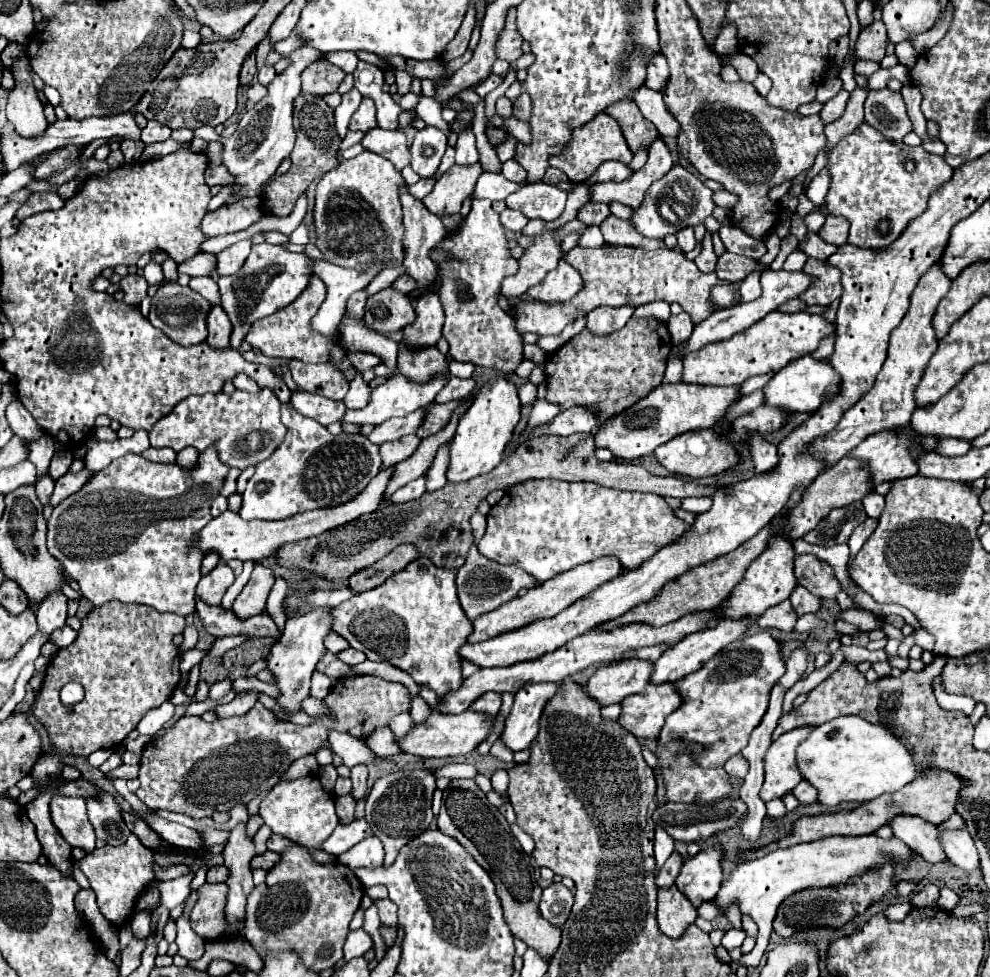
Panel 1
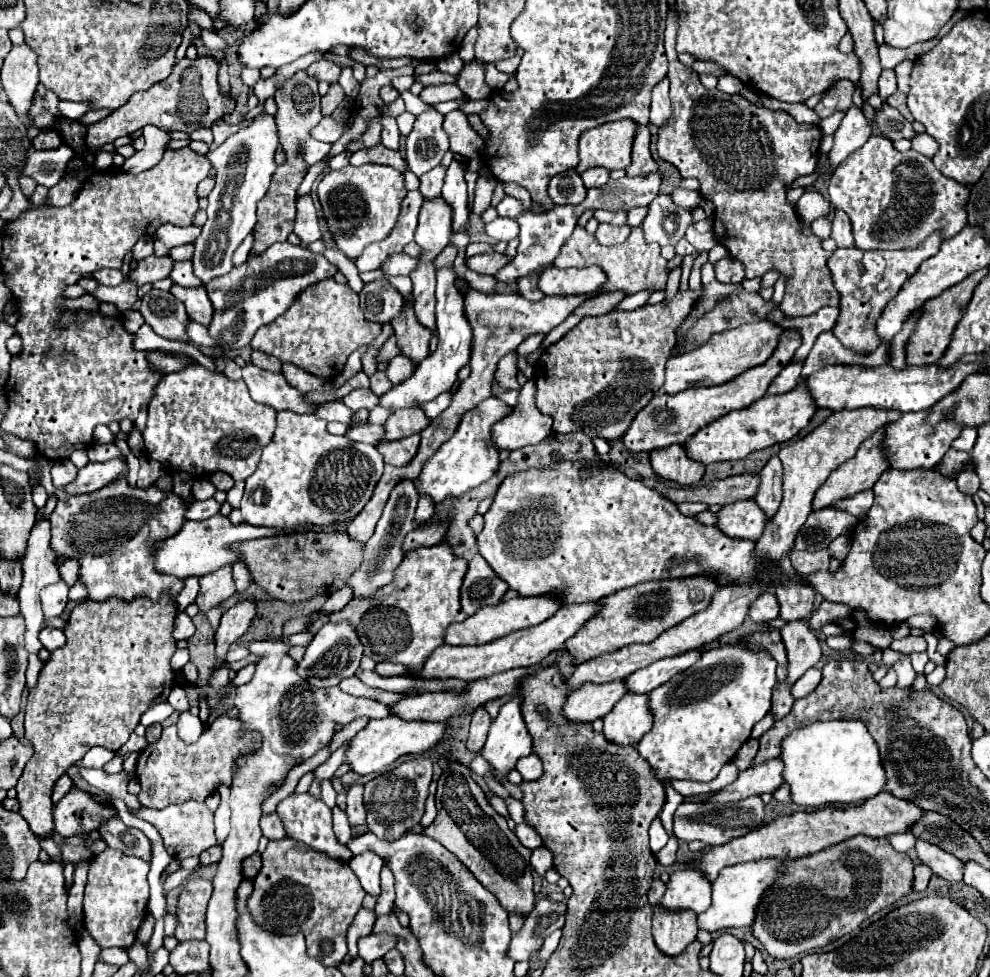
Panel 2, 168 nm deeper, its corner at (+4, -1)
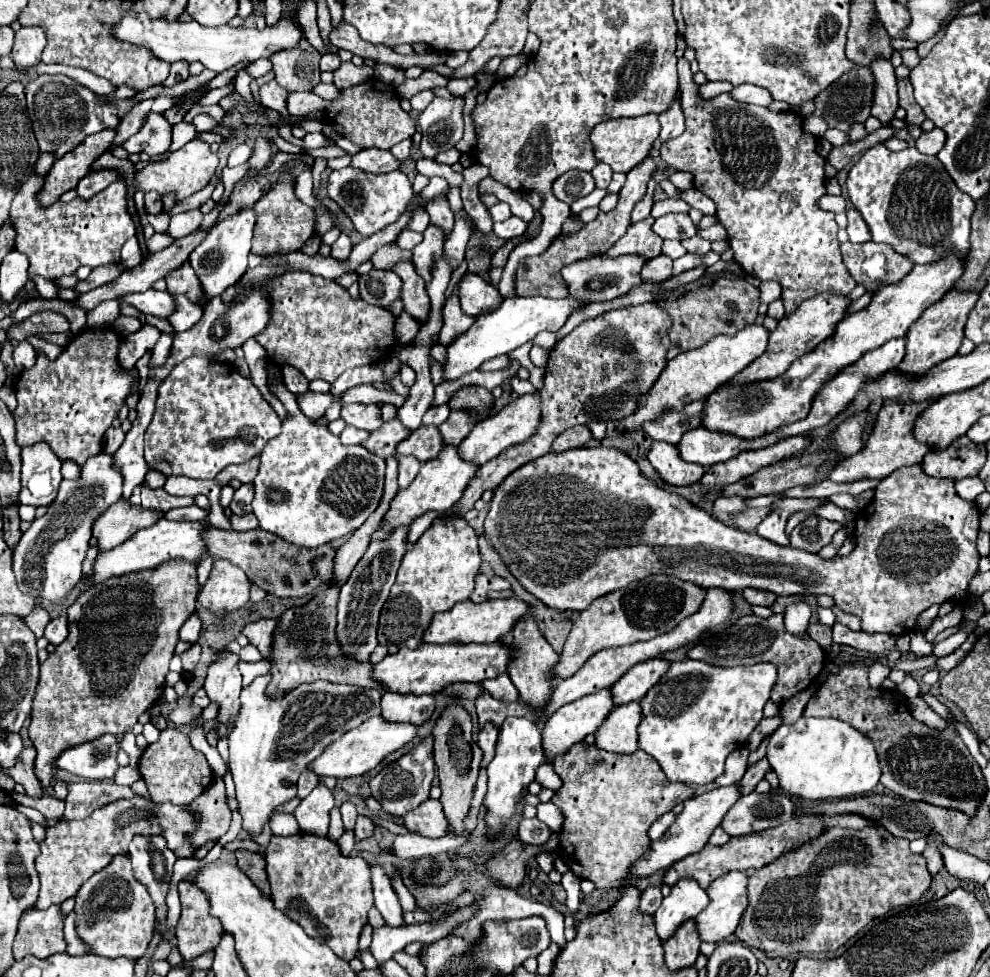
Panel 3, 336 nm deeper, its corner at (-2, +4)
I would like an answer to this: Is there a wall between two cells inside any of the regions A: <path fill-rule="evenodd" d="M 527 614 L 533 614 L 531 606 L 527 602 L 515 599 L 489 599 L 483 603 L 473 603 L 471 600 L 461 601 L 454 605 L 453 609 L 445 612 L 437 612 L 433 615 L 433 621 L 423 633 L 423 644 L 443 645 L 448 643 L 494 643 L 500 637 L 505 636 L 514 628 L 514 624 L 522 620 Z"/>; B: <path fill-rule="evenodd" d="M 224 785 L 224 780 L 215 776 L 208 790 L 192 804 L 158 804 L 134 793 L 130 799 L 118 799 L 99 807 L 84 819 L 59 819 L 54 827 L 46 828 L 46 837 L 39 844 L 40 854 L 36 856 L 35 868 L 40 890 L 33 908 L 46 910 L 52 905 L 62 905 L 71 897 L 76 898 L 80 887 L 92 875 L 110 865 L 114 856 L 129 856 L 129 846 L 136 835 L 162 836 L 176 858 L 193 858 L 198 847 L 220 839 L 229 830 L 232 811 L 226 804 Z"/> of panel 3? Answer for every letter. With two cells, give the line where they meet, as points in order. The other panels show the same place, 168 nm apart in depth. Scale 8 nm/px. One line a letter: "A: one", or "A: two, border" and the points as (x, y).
A: one
B: two, border (191, 804), (190, 806), (198, 814), (198, 824), (192, 832), (190, 839), (197, 847)

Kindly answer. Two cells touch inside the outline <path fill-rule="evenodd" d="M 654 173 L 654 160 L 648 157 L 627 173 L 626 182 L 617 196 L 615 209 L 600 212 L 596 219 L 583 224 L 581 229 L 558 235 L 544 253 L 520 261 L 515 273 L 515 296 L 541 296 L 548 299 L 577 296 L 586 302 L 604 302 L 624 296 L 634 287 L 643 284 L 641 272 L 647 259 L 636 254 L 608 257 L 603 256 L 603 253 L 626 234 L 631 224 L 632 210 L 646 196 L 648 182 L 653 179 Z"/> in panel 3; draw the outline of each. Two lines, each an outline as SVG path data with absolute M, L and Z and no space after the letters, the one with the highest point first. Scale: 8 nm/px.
M646 158L642 164L637 165L627 173L626 182L617 196L617 205L610 212L600 214L589 223L583 224L581 229L572 233L558 235L544 253L526 257L520 261L515 273L514 291L517 297L547 297L548 299L563 299L569 296L567 284L563 281L562 270L565 265L571 265L581 259L603 256L607 250L626 234L631 224L632 210L636 203L646 196L648 182L653 179L655 173L654 160Z
M636 254L618 257L597 256L565 265L562 270L562 278L567 284L569 296L577 296L586 302L610 301L610 299L626 295L634 287L643 284L641 272L645 263L647 259Z

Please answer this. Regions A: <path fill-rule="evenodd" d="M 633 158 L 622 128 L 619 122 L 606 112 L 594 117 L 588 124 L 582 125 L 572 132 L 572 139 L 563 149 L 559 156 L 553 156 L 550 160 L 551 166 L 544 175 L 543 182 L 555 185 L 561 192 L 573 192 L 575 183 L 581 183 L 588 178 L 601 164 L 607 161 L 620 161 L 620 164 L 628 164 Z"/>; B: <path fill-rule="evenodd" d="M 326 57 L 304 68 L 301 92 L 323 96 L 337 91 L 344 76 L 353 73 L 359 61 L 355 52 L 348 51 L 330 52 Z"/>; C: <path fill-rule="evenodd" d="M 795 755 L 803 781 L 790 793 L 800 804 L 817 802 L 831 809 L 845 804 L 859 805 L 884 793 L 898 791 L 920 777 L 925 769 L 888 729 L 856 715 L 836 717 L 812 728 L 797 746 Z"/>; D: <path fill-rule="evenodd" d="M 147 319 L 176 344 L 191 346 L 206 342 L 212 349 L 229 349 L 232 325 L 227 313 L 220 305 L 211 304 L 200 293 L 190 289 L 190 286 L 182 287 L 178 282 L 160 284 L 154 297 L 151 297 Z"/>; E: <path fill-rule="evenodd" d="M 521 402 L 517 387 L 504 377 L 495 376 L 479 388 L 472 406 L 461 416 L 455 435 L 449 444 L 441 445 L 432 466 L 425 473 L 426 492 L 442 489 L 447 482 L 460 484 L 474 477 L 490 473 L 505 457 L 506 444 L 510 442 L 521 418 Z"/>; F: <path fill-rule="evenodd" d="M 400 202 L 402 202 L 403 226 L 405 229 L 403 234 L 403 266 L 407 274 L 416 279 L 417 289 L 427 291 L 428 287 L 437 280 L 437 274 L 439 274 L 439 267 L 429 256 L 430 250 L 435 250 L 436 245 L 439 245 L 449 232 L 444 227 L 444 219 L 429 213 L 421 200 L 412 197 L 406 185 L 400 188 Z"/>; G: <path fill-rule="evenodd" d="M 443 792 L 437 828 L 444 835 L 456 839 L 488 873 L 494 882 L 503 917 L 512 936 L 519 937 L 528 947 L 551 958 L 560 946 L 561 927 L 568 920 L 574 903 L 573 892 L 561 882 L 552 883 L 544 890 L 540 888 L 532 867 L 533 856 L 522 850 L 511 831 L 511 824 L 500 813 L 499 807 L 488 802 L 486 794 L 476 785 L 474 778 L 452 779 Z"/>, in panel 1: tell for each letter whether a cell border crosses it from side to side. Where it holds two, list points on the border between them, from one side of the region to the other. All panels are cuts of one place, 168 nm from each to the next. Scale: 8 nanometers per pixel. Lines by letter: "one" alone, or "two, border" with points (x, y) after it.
A: two, border (551, 166), (559, 168), (575, 182)
B: two, border (327, 58), (329, 62), (339, 66), (347, 73)
C: two, border (803, 781), (807, 780), (816, 789), (817, 801)
D: two, border (210, 303), (205, 320), (206, 341)
E: two, border (449, 444), (447, 468), (444, 471), (447, 481)
F: one
G: two, border (543, 890), (538, 903), (539, 912), (546, 920), (560, 928)

